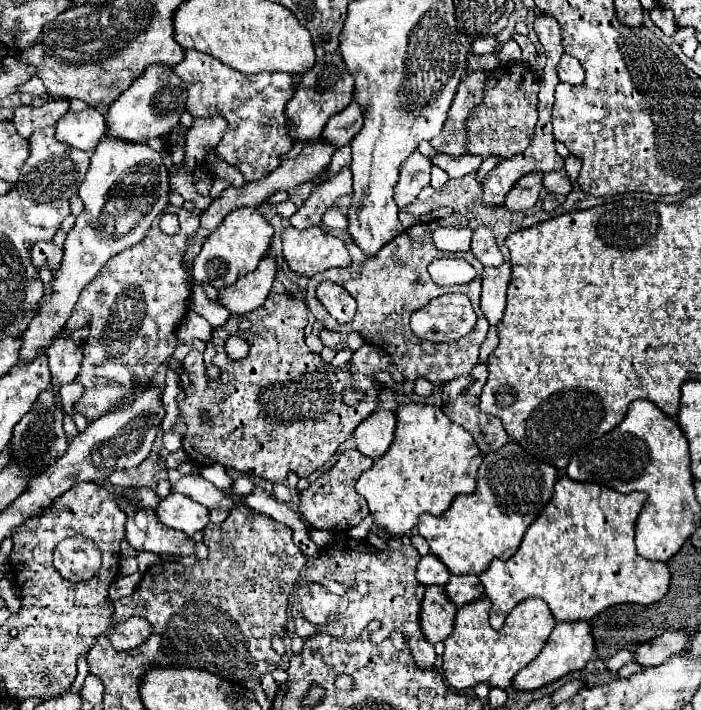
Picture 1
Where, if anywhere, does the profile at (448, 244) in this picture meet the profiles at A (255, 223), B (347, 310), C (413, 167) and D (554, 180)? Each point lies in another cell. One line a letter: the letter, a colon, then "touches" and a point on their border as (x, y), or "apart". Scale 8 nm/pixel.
A: apart
B: apart
C: apart
D: apart

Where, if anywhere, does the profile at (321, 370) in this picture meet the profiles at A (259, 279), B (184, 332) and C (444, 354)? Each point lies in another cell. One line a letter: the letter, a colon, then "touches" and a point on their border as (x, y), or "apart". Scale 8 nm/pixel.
A: touches (259, 306)
B: touches (211, 337)
C: touches (390, 358)

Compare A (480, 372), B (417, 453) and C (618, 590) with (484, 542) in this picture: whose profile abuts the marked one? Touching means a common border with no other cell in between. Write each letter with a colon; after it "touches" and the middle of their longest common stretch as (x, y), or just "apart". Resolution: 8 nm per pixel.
A: touches (498, 449)
B: touches (455, 498)
C: touches (525, 532)

